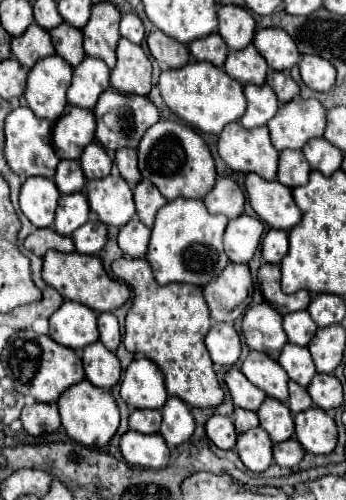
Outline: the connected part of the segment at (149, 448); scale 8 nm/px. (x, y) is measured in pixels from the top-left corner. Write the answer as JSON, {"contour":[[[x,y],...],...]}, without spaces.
{"contour":[[[127,430],[121,436],[121,452],[131,466],[165,468],[169,462],[169,448],[161,434],[141,434]]]}

